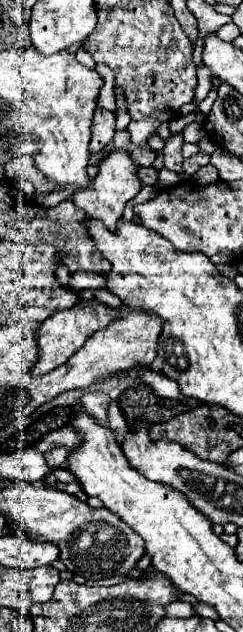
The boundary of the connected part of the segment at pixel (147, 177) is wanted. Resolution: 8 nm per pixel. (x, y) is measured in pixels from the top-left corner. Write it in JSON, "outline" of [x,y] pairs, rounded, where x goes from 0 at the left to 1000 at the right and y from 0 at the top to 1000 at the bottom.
{"outline":[[[576,264],[568,280],[576,280],[584,293],[642,293],[650,290],[650,274],[626,264]]]}

